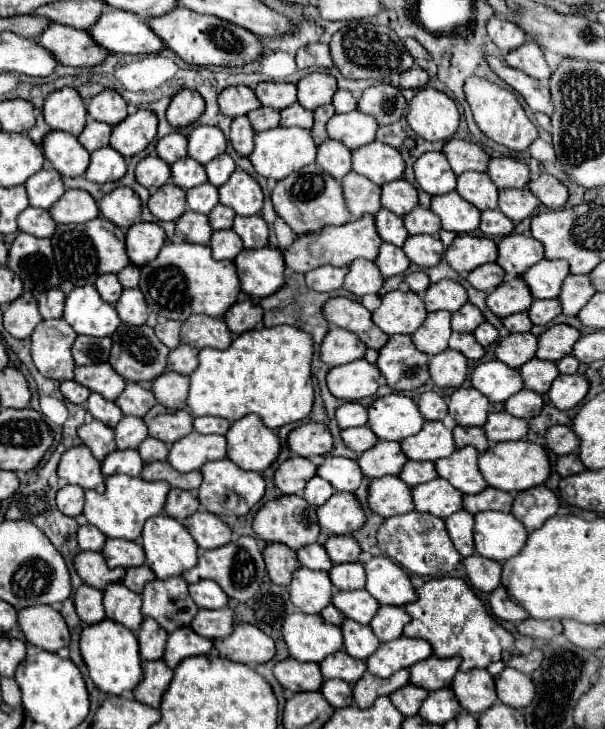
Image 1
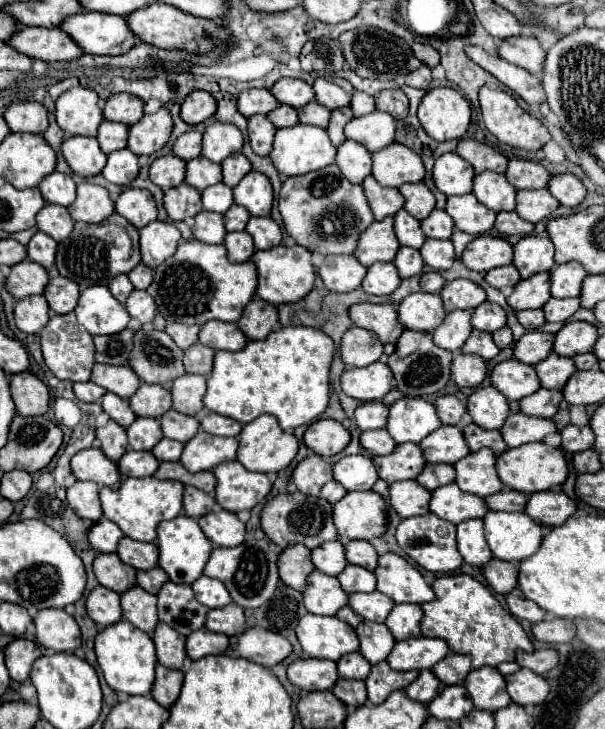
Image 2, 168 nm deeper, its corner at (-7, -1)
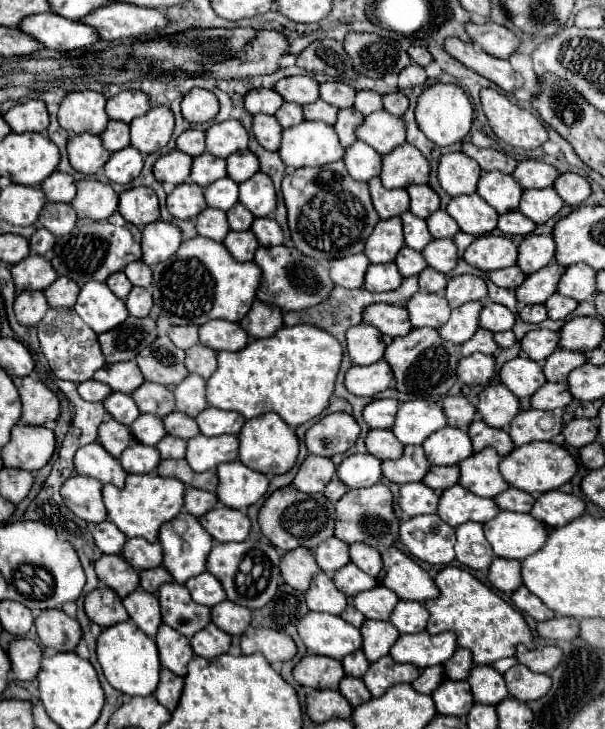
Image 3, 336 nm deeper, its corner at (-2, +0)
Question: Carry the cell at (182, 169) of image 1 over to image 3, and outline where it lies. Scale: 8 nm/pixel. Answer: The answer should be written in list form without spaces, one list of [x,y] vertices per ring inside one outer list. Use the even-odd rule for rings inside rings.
[[[208,152],[194,158],[192,174],[190,174],[190,180],[194,184],[206,188],[206,186],[210,186],[212,182],[216,182],[220,178],[226,178],[226,160],[216,158]]]

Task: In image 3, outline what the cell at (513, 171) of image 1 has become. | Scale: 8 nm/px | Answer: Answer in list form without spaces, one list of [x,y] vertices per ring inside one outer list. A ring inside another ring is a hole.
[[[522,160],[512,176],[522,188],[548,188],[554,184],[560,172],[542,160]]]

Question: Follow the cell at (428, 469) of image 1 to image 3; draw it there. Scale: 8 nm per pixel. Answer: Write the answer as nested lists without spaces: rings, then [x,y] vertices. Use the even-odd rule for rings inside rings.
[[[432,466],[430,474],[426,474],[426,478],[424,478],[424,484],[436,492],[442,492],[442,490],[454,486],[458,482],[458,478],[460,478],[458,466]],[[444,484],[448,484],[448,486],[444,486]]]

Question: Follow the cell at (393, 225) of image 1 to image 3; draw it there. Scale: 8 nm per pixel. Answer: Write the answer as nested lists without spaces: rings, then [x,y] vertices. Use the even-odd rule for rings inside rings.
[[[412,212],[402,214],[402,222],[404,222],[404,238],[406,238],[406,246],[414,248],[414,250],[424,250],[426,244],[432,240],[430,232],[428,232],[428,224],[426,220],[414,216]]]

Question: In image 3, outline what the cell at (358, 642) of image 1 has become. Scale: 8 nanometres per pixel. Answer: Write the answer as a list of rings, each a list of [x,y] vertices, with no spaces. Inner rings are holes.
[[[364,620],[360,632],[364,638],[362,650],[364,650],[366,658],[370,658],[370,662],[376,662],[382,656],[386,656],[390,652],[392,644],[400,636],[400,632],[394,628],[394,624],[384,622],[384,620]]]

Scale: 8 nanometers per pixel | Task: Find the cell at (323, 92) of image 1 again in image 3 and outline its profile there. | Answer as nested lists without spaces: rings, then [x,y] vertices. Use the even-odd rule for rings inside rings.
[[[336,80],[320,84],[320,98],[336,108],[354,106],[354,96],[356,96],[356,90],[350,84],[336,82]]]

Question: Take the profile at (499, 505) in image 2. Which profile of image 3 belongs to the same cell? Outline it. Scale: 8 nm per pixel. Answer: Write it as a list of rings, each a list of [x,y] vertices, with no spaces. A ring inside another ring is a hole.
[[[508,488],[506,492],[498,494],[496,498],[496,504],[502,508],[502,510],[512,510],[512,512],[530,512],[534,502],[536,502],[536,496],[524,492],[524,490],[518,490],[518,488]]]

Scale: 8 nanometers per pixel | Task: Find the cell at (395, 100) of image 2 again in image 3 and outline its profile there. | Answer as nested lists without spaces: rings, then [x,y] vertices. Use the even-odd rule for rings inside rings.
[[[392,92],[384,96],[384,110],[388,110],[394,116],[402,116],[408,110],[408,98],[402,92]]]

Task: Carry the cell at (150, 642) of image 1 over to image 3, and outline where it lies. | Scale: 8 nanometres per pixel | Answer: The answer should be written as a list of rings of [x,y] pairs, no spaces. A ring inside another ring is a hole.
[[[162,624],[158,630],[158,636],[156,636],[156,644],[158,644],[162,666],[166,666],[168,670],[172,670],[178,676],[186,676],[188,662],[194,656],[190,640],[186,636],[174,632],[174,628]]]

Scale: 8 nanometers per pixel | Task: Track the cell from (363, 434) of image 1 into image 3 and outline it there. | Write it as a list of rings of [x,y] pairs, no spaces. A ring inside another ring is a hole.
[[[370,430],[370,434],[366,436],[366,448],[380,460],[394,460],[404,452],[404,444],[398,442],[392,430]]]

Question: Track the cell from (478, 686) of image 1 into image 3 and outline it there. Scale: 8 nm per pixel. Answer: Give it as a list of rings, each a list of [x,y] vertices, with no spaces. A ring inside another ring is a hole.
[[[476,666],[470,672],[468,682],[470,682],[470,688],[472,688],[474,700],[478,704],[496,706],[508,696],[504,676],[498,670],[494,670],[492,666]]]

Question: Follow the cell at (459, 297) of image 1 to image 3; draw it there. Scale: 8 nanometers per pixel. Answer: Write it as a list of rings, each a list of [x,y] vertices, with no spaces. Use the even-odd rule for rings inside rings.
[[[474,274],[454,276],[446,286],[446,298],[450,302],[450,308],[458,308],[472,300],[484,300],[486,294],[486,282]]]

